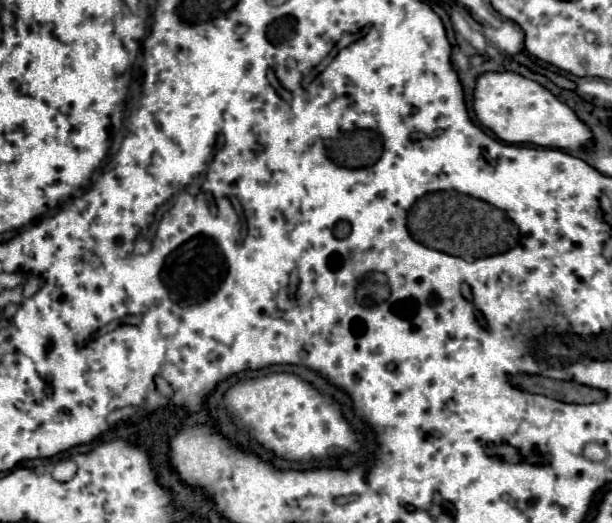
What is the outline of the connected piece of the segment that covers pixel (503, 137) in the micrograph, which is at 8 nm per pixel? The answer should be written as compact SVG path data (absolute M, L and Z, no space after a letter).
M484 73L476 81L474 91L474 111L484 127L494 131L494 135L504 143L530 143L544 149L586 149L594 145L592 129L582 123L576 113L556 99L548 89L530 81L518 73Z

